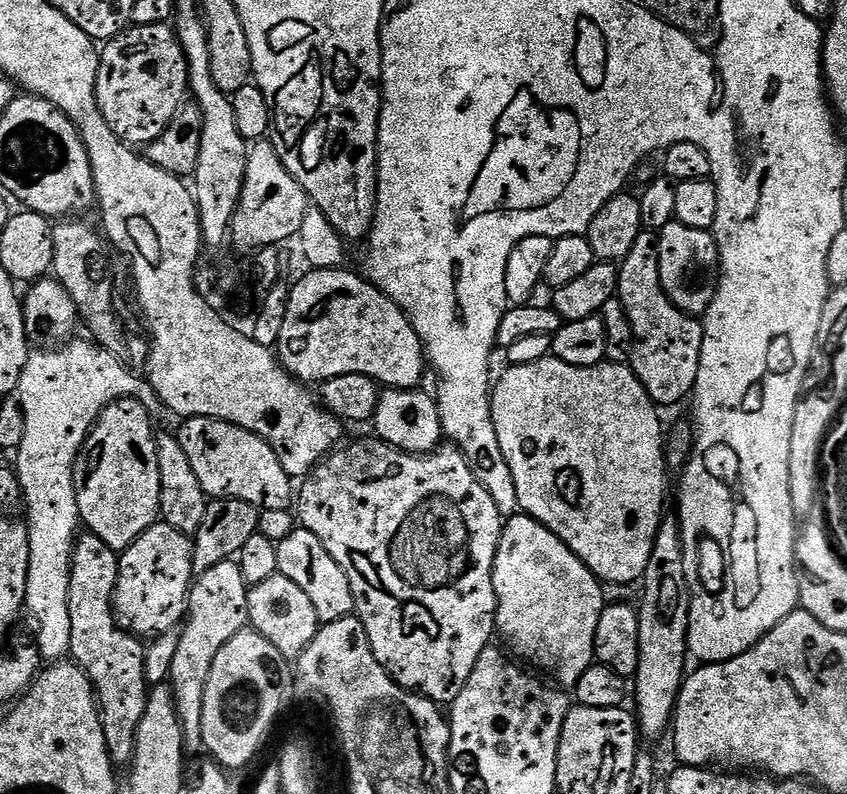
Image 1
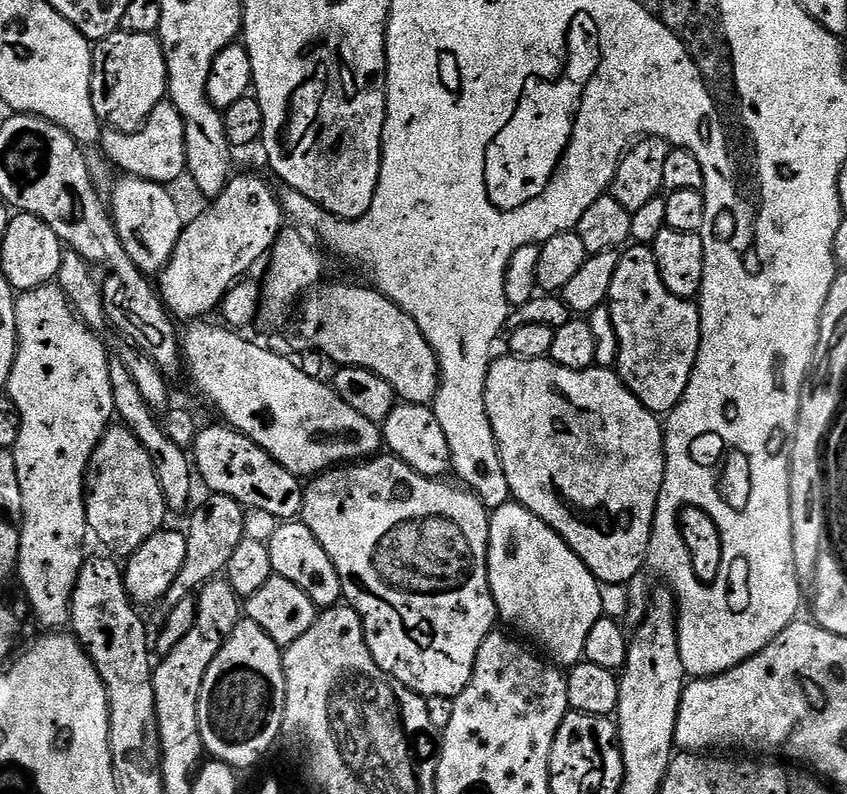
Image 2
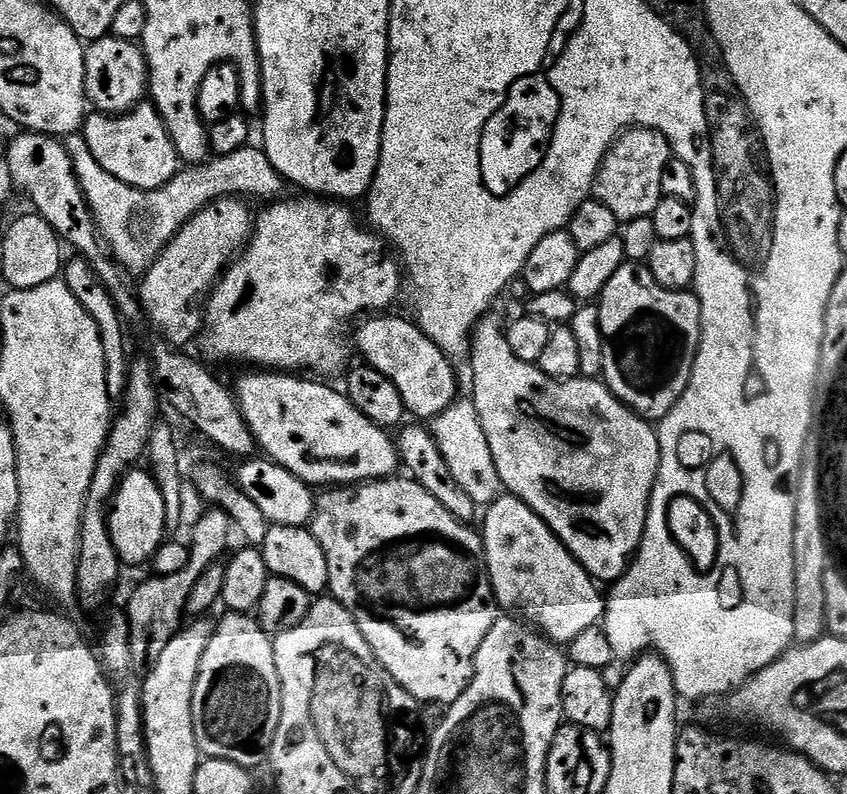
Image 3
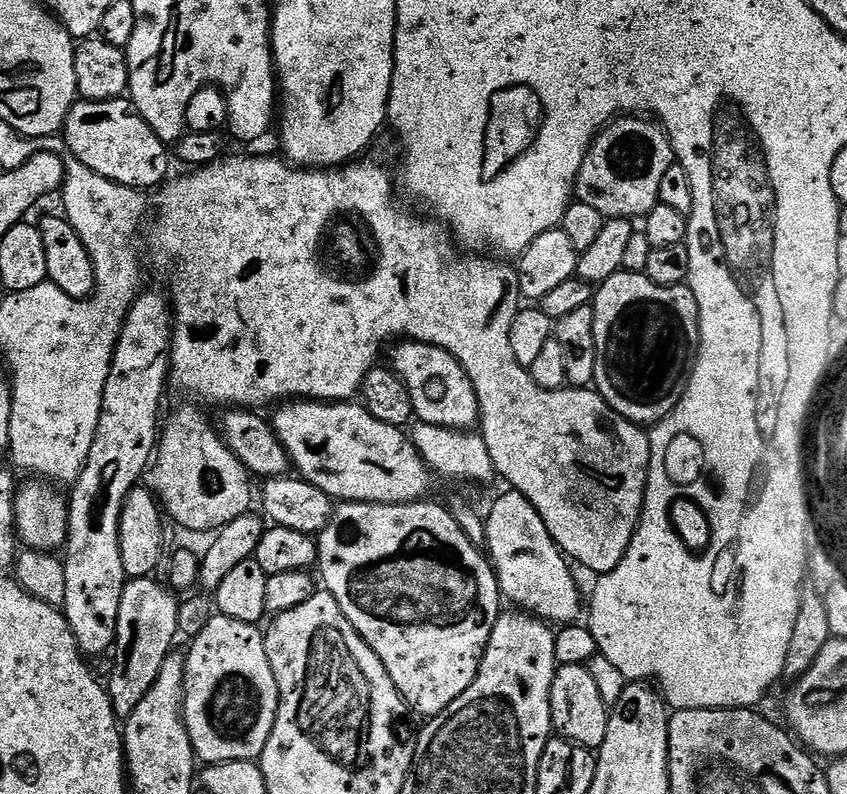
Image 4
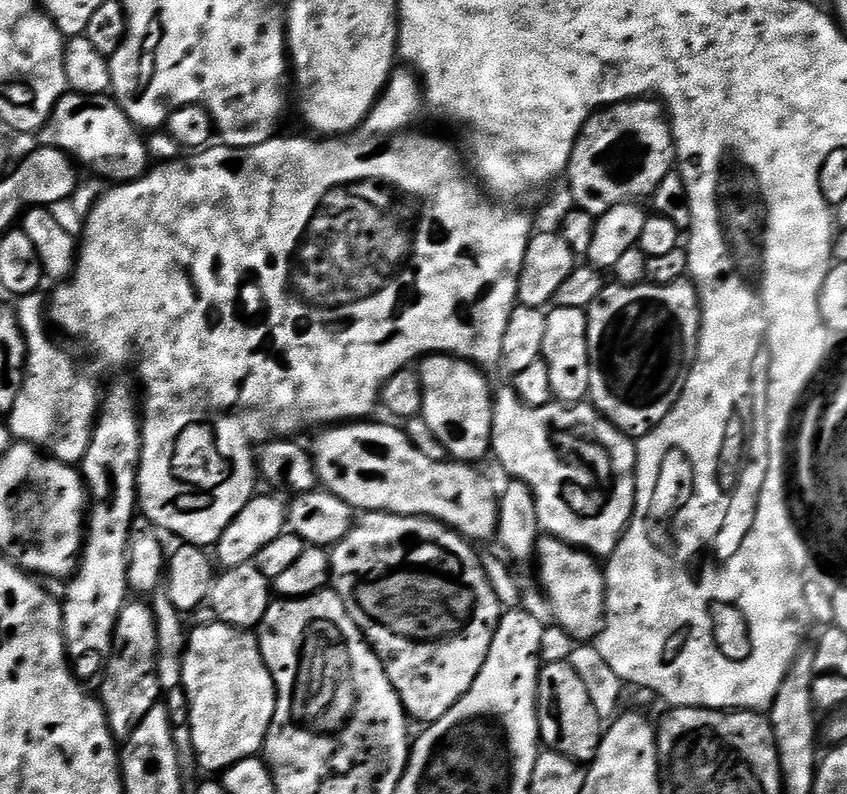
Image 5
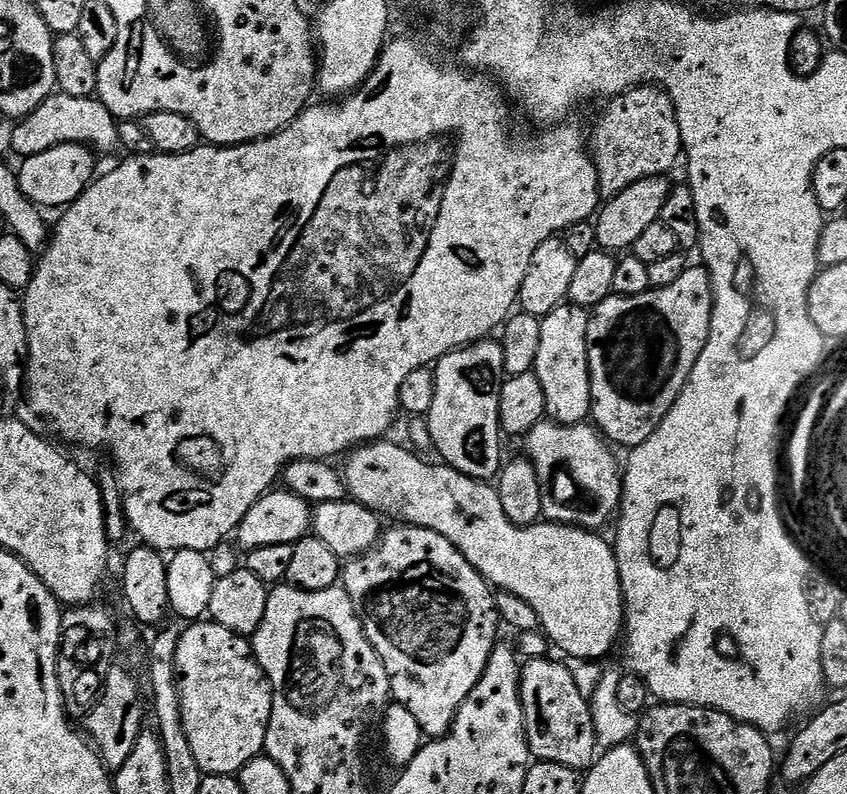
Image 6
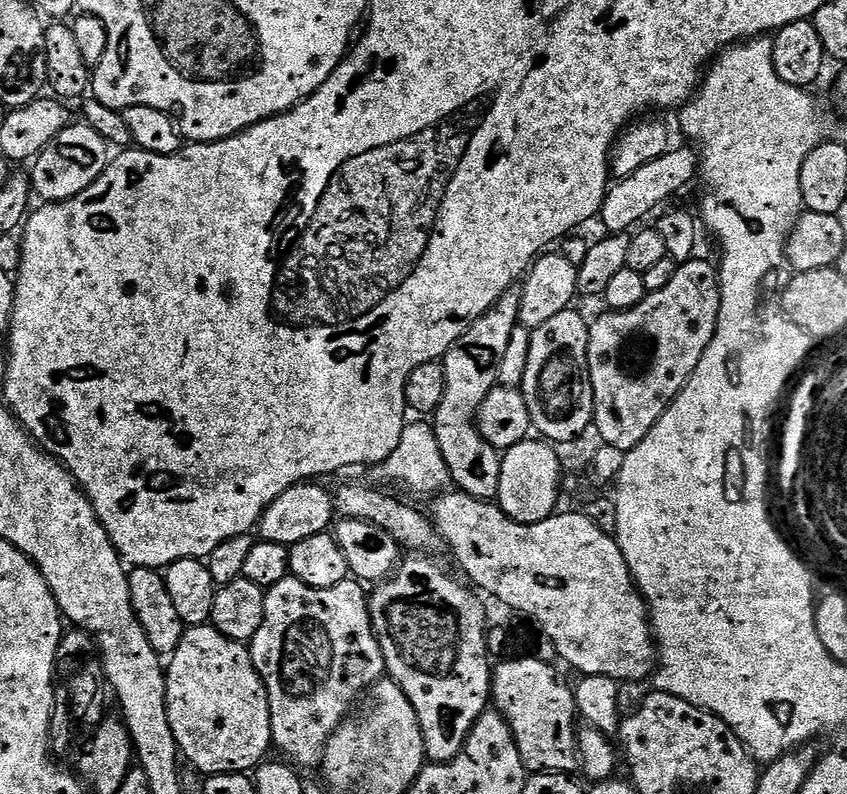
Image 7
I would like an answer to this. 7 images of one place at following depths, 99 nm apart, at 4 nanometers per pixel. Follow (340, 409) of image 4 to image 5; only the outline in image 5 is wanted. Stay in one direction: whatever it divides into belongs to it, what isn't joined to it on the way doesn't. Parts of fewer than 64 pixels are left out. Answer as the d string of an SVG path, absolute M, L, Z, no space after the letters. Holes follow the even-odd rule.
M341 422L325 427L315 433L316 441L310 444L310 455L316 467L316 479L327 491L361 513L389 512L395 516L427 516L438 520L460 533L465 540L493 539L500 517L497 493L492 493L492 484L479 472L479 467L468 462L457 462L451 458L435 460L426 458L418 446L414 446L411 435L395 423L368 424L372 422Z

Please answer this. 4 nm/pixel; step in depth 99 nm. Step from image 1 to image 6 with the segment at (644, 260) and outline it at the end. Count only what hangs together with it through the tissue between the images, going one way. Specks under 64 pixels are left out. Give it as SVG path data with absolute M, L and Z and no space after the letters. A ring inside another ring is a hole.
M689 266L682 278L670 286L649 288L647 292L633 296L613 294L591 309L588 317L588 373L592 387L590 416L595 427L613 445L621 444L624 450L631 450L658 430L662 418L666 418L670 406L674 406L678 394L682 394L690 370L694 370L694 362L698 362L710 338L713 306L712 279L707 268Z

